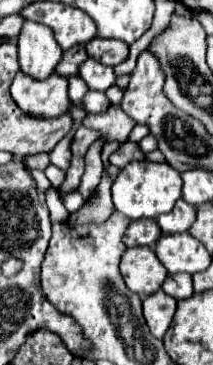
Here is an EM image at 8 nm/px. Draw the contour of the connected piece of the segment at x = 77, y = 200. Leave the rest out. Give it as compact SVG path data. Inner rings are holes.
M77 190L71 192L71 194L63 200L63 204L65 204L65 208L67 208L69 212L77 212L77 210L83 206L83 202L85 202L85 200L83 200L83 196L81 196Z

